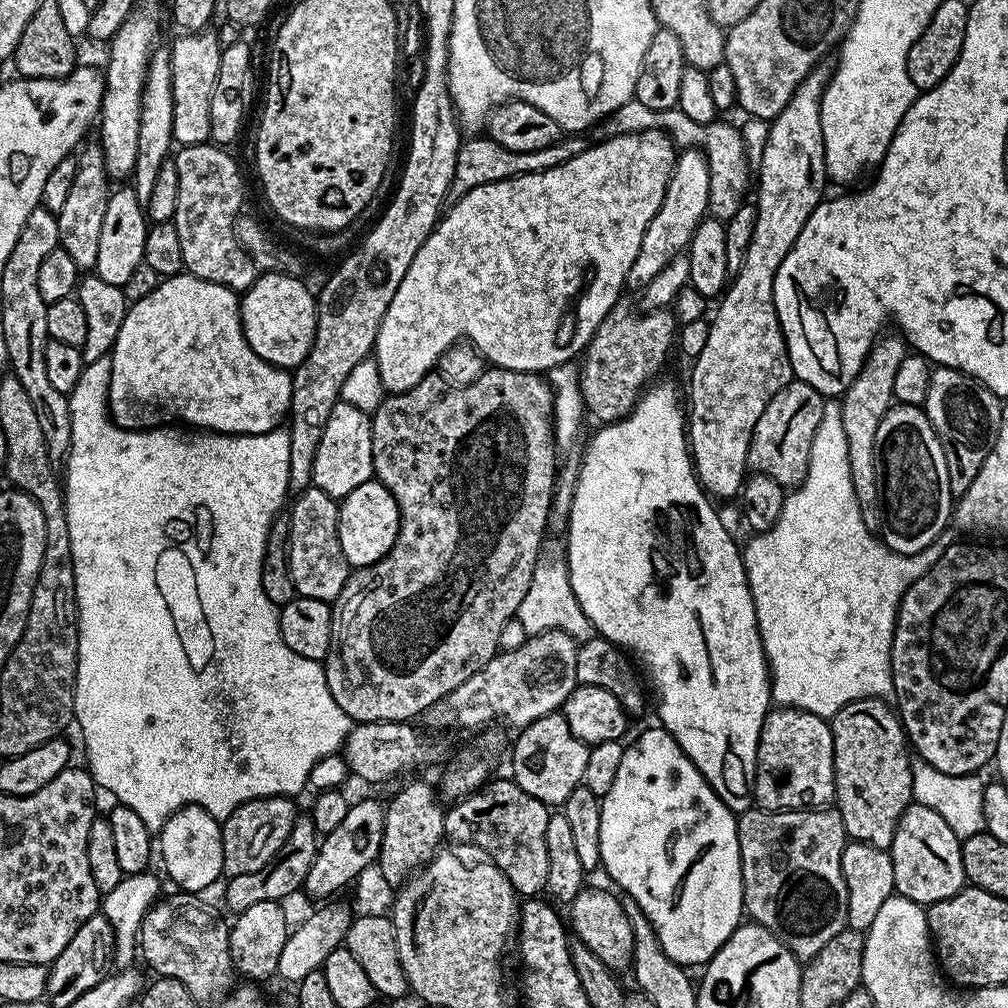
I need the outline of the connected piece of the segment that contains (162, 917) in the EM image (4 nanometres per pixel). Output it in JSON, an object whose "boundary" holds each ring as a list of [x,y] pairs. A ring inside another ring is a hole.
{"boundary":[[[183,890],[173,893],[173,896],[161,895],[145,914],[138,941],[142,960],[144,956],[156,976],[169,976],[182,982],[197,1005],[204,1006],[211,1000],[220,1002],[234,988],[229,921],[224,921],[219,910],[203,900],[203,895]]]}

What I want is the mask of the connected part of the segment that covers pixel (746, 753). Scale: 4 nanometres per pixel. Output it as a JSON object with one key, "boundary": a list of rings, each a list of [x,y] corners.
{"boundary":[[[663,380],[653,383],[636,401],[636,405],[627,416],[614,421],[613,424],[597,427],[598,430],[589,438],[588,445],[583,446],[580,473],[566,523],[566,533],[568,532],[566,567],[570,586],[574,590],[574,598],[578,598],[578,606],[582,606],[586,618],[590,618],[593,629],[603,639],[609,640],[617,648],[631,654],[637,661],[640,659],[648,667],[648,676],[652,679],[653,690],[656,691],[656,712],[660,715],[659,723],[676,739],[680,749],[692,759],[696,769],[704,775],[706,782],[718,794],[721,802],[731,812],[739,814],[747,812],[754,804],[756,751],[764,718],[773,703],[768,659],[764,656],[762,638],[756,625],[756,607],[752,591],[748,588],[748,575],[744,569],[741,545],[739,543],[736,545],[732,541],[732,536],[724,529],[719,514],[712,509],[713,501],[700,486],[688,446],[686,412],[685,409],[679,408],[680,392],[670,381]]]}

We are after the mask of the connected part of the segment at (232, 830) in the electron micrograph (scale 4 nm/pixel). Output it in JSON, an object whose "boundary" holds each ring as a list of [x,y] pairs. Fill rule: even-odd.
{"boundary":[[[266,796],[240,804],[222,822],[223,872],[226,878],[252,874],[266,866],[290,836],[298,819],[291,797]]]}

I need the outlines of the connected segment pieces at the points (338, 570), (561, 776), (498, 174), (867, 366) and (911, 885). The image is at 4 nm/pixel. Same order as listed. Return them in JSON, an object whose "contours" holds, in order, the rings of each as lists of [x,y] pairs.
{"contours":[[[[310,487],[299,493],[288,516],[288,565],[297,593],[306,598],[334,602],[340,597],[350,575],[350,566],[338,542],[340,509],[337,501],[322,490]]],[[[560,710],[530,722],[519,729],[518,735],[512,748],[511,779],[522,786],[530,798],[538,798],[538,802],[549,806],[564,805],[566,798],[584,782],[589,745],[570,734],[570,726],[566,726],[566,718]]],[[[487,134],[476,136],[473,140],[465,139],[456,155],[456,169],[450,189],[451,199],[453,201],[460,200],[466,194],[470,194],[470,190],[474,190],[478,186],[486,186],[490,182],[509,180],[522,174],[545,172],[578,154],[582,154],[585,147],[586,141],[580,136],[572,136],[569,140],[568,137],[561,139],[559,144],[546,146],[546,150],[530,150],[529,152],[506,150],[506,146],[502,146]]],[[[881,335],[868,351],[866,362],[854,382],[844,391],[839,401],[842,414],[842,430],[846,430],[846,450],[850,460],[850,478],[854,482],[854,498],[858,502],[858,510],[862,514],[862,522],[873,530],[879,529],[882,516],[878,511],[878,473],[876,470],[876,435],[878,422],[893,407],[892,391],[894,390],[894,374],[906,354],[906,341],[903,335]]],[[[915,802],[909,804],[894,830],[890,849],[896,892],[921,906],[949,900],[958,894],[966,884],[961,843],[942,815]]]]}

